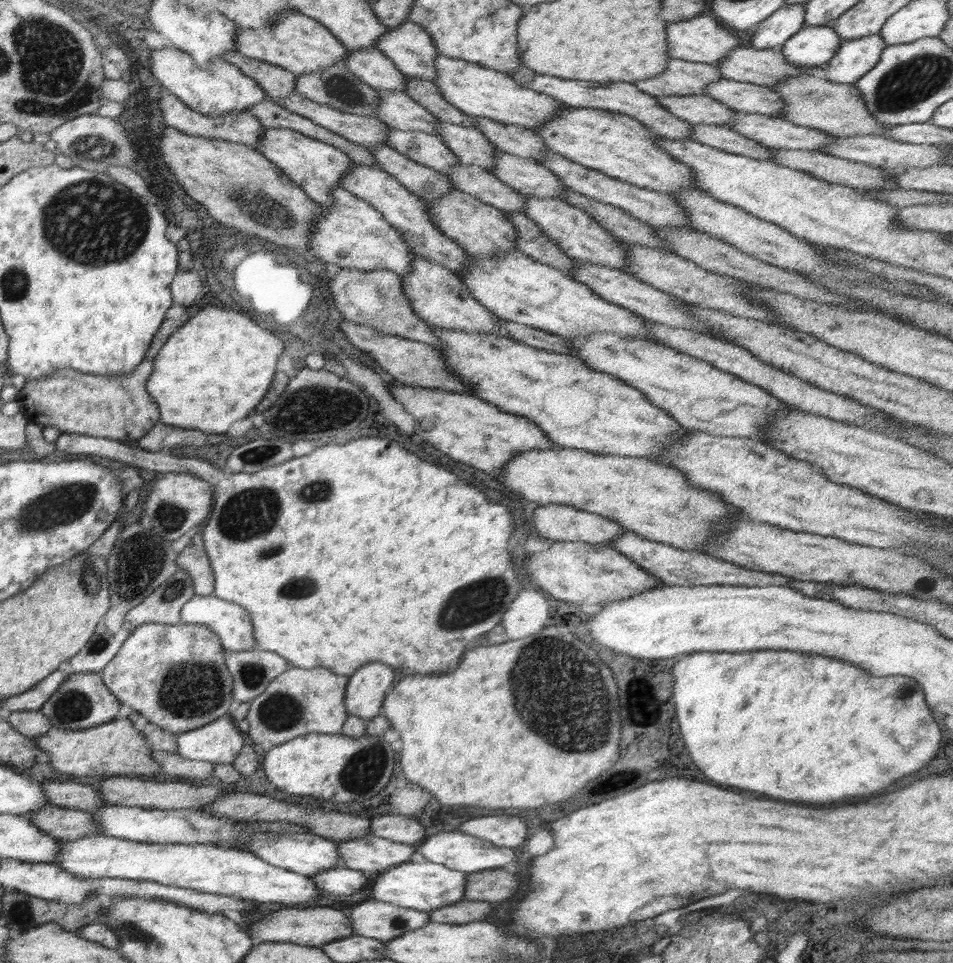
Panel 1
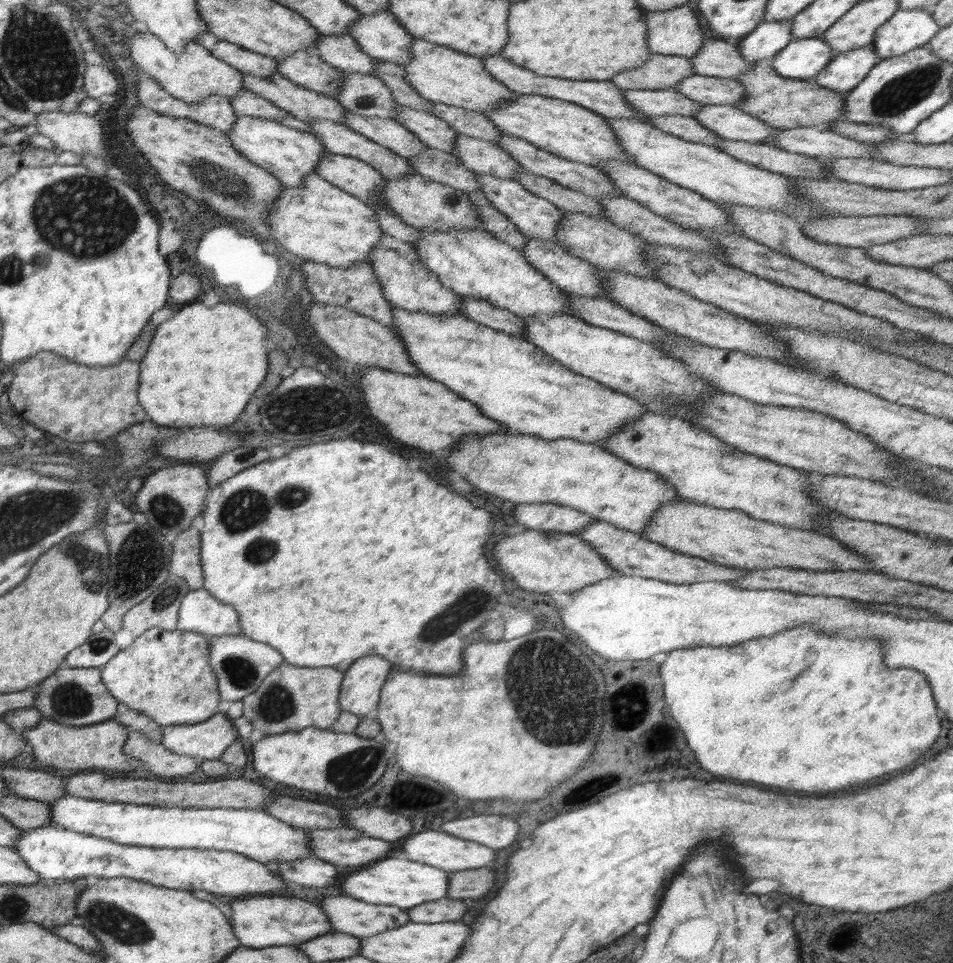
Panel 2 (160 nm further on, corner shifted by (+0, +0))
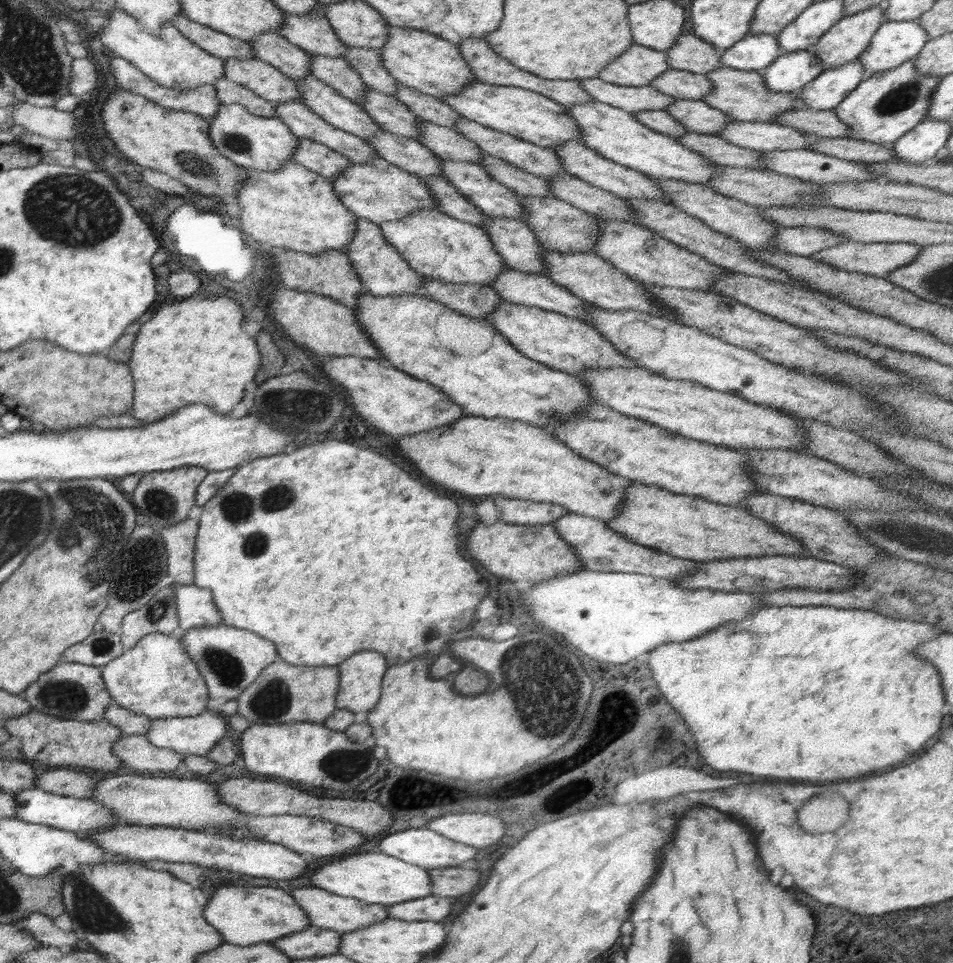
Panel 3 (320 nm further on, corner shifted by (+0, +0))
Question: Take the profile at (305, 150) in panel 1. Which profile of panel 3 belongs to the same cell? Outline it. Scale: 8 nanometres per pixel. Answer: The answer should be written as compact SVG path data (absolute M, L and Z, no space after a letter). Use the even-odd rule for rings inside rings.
M222 104L220 114L211 120L210 137L214 145L232 162L259 171L272 172L286 165L298 146L297 136L287 123L276 117L254 116L241 104Z

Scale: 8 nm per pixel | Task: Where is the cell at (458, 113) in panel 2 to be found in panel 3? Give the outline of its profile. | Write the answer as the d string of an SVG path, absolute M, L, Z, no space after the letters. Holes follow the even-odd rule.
M398 84L394 96L424 121L453 128L462 118L441 99L424 94L412 87Z

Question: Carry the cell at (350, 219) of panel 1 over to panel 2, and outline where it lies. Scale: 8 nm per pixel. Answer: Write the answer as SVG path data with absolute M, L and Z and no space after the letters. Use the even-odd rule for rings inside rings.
M316 173L307 174L301 187L284 189L282 196L275 202L270 211L270 218L264 224L265 228L261 230L266 238L280 240L290 252L298 254L301 260L328 264L334 268L356 266L356 262L368 263L368 256L372 254L372 250L376 250L376 246L380 244L380 236L384 234L372 206L368 206L356 195L334 186Z

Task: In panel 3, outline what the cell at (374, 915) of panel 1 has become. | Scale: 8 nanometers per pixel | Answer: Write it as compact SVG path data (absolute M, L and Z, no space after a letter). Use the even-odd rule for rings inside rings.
M300 888L290 892L298 906L307 914L312 926L335 930L339 933L352 932L365 926L375 925L388 918L386 905L368 904L354 897L343 897L322 888Z

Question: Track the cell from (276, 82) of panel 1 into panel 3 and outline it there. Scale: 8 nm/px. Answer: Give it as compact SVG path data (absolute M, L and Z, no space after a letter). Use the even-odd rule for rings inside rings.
M180 13L171 20L171 25L177 27L185 36L202 47L204 51L210 52L221 59L237 58L248 60L256 58L254 48L241 38L221 33L212 27L192 22L186 15Z

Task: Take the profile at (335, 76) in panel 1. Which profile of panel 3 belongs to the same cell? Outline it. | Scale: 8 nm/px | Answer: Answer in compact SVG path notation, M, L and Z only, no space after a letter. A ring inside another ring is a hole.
M278 32L264 33L249 44L254 48L256 58L271 64L296 82L306 75L312 75L310 70L312 54L288 42Z

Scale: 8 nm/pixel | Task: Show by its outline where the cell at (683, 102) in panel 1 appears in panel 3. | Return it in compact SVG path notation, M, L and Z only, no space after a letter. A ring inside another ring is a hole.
M599 76L578 81L593 100L631 113L652 109L665 110L666 106L672 104L676 99L650 85L620 86L604 82L604 79Z

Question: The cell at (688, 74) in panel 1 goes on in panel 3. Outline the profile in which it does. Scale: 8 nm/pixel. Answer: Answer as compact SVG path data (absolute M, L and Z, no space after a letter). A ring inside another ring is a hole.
M634 43L600 70L599 77L604 79L604 82L620 86L646 86L670 69L666 59L666 51Z

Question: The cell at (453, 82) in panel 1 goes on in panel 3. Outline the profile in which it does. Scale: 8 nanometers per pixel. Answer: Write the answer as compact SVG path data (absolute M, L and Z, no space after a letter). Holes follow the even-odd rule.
M388 24L387 41L382 50L383 67L399 84L424 94L442 98L458 94L466 85L476 81L467 62L460 55L460 46L426 30L400 28Z

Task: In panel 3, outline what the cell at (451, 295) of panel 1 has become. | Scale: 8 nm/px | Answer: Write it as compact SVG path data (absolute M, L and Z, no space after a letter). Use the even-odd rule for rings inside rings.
M356 219L356 222L356 234L352 236L352 242L343 247L342 253L350 259L355 274L360 276L359 281L363 283L362 292L379 297L420 295L418 290L422 288L425 277L414 271L408 262L400 257L398 251L388 245L378 224L366 219Z

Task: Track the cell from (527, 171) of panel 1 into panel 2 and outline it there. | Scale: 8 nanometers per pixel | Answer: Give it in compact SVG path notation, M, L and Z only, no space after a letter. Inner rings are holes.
M459 134L452 153L466 168L476 171L476 174L517 180L520 173L526 173L526 169L502 150L496 142L486 139Z

